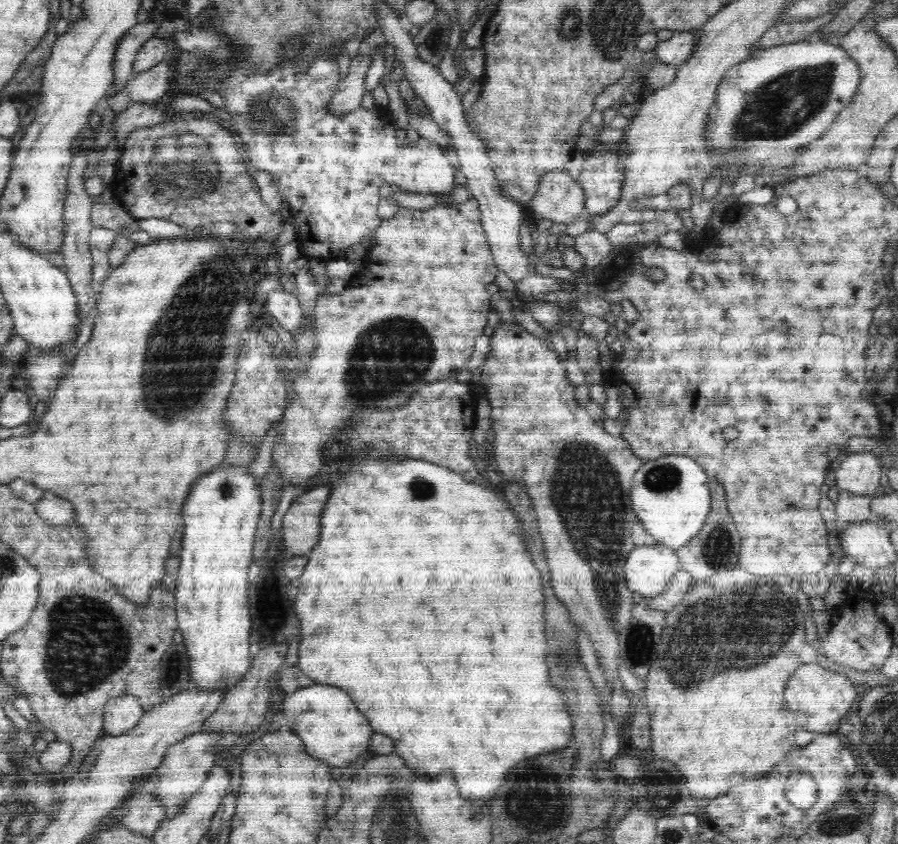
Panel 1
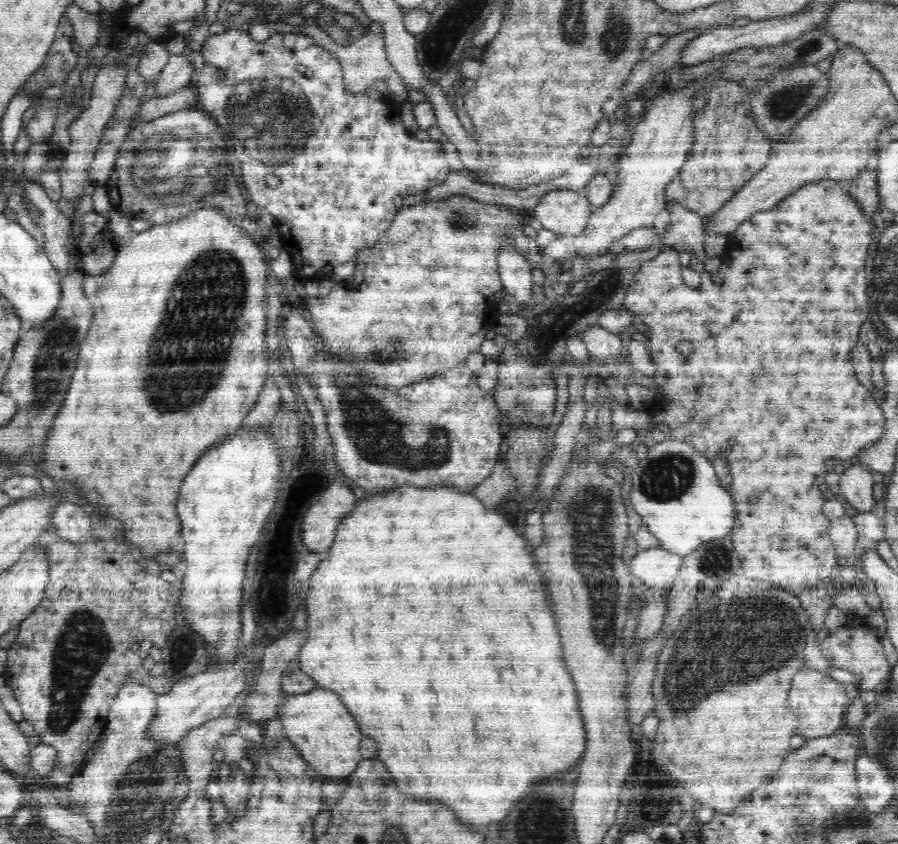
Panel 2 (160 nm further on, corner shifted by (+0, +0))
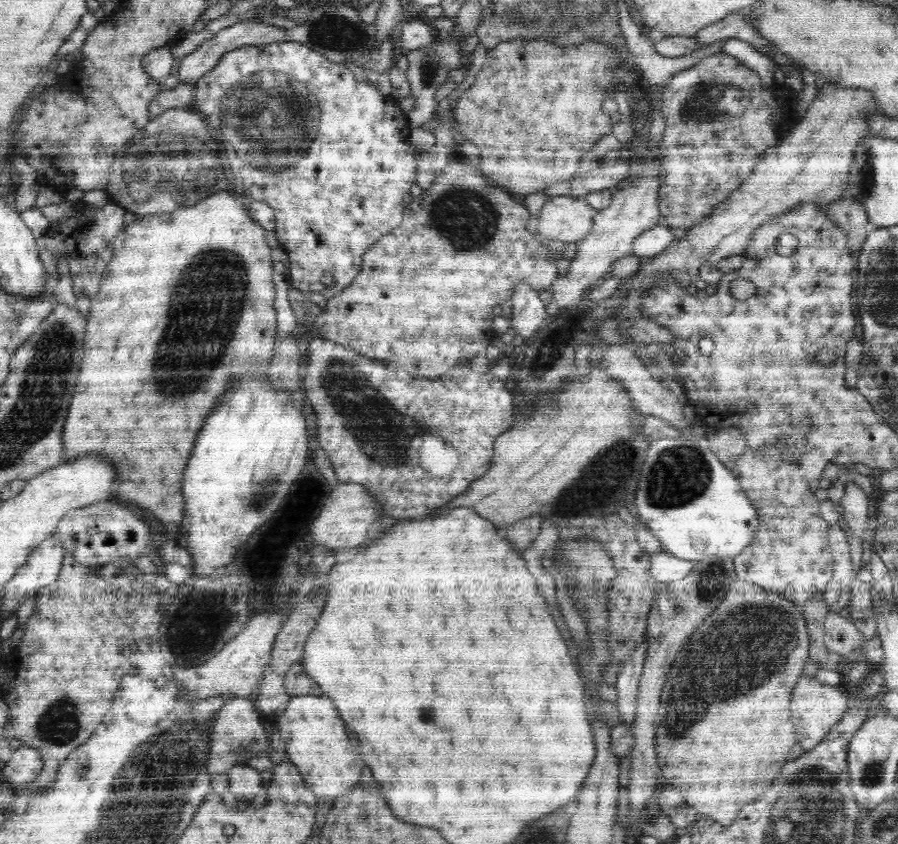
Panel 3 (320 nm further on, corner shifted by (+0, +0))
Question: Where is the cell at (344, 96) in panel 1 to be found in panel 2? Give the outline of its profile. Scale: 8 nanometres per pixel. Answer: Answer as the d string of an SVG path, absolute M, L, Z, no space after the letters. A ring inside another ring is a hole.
M369 22L368 27L369 29L363 37L352 40L347 46L337 44L327 32L316 26L305 24L302 27L301 34L313 38L316 44L328 49L340 61L346 90L350 90L352 93L372 92L378 84L384 82L387 92L390 92L393 96L399 96L407 100L407 84L404 83L398 71L388 60L382 25L377 22Z

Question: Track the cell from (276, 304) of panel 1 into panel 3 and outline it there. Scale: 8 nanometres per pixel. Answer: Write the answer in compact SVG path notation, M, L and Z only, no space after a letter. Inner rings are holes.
M311 338L308 341L302 341L303 362L302 362L302 394L306 399L310 400L318 416L318 442L320 448L326 452L328 460L332 463L336 478L340 483L358 483L361 484L378 503L382 506L385 513L394 516L394 518L418 518L426 512L432 512L436 508L444 508L444 504L452 500L452 496L466 492L468 486L478 480L480 476L486 474L486 470L490 468L492 462L492 444L494 438L500 436L502 432L506 432L516 421L514 415L514 402L512 394L506 388L506 383L498 379L492 373L487 372L478 374L474 372L470 366L454 366L450 372L446 372L444 376L438 376L434 380L424 380L424 378L412 378L408 372L404 370L390 370L380 362L372 362L368 358L364 358L355 350L336 344L331 340L321 338Z

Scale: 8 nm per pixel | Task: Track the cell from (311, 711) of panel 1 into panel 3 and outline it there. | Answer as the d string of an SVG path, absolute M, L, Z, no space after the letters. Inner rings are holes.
M296 696L277 715L277 728L285 742L287 758L298 767L307 787L317 799L333 799L350 793L360 782L364 770L362 756L348 740L346 723L342 721L333 701L323 696Z

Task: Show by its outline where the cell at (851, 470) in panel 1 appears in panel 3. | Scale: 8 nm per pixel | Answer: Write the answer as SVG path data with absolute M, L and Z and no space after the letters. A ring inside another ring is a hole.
M854 483L844 485L845 493L841 498L841 523L846 531L852 532L854 538L864 539L869 535L866 530L866 522L868 522L868 501L867 495Z

